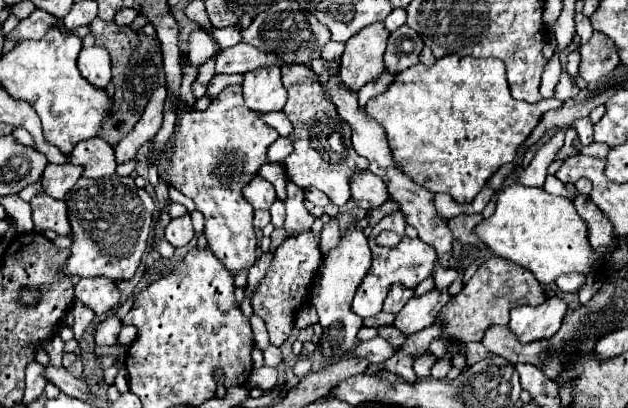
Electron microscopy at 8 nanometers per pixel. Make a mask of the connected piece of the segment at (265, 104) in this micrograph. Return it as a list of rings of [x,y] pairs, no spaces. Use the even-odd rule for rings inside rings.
[[[271,66],[259,68],[257,72],[247,72],[243,80],[243,98],[245,106],[259,114],[283,110],[287,92],[281,82],[281,70]]]

